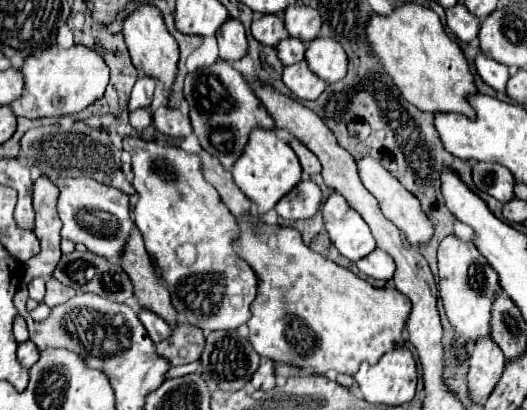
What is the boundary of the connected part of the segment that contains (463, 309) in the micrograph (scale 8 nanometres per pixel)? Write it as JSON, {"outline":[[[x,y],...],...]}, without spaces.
{"outline":[[[446,236],[438,246],[438,294],[444,304],[448,322],[454,328],[454,348],[458,362],[468,358],[468,346],[476,344],[480,338],[490,336],[490,310],[500,294],[498,274],[470,242],[458,236]]]}

